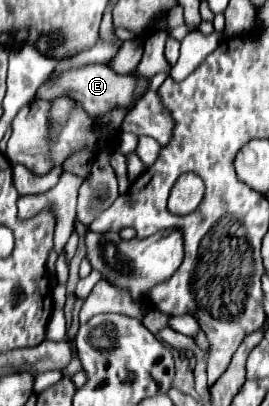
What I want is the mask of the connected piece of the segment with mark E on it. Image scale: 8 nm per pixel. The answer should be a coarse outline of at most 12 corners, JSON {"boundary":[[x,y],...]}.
{"boundary":[[94,63],[40,85],[36,97],[70,95],[98,119],[134,103],[132,73]]}

